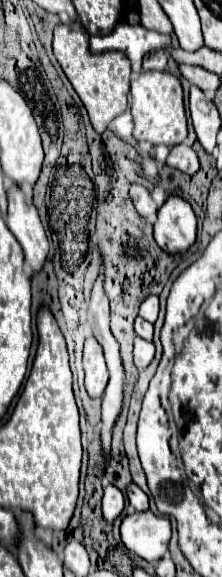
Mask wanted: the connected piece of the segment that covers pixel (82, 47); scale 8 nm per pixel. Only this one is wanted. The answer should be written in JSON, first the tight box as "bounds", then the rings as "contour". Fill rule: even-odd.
{"bounds":[54,22,130,134],"contour":[[[80,22],[58,24],[54,30],[54,56],[80,96],[82,104],[88,110],[90,122],[98,134],[102,134],[108,124],[120,116],[128,108],[128,92],[130,92],[130,60],[126,54],[118,52],[100,52],[94,54],[90,50],[90,34]]]}

